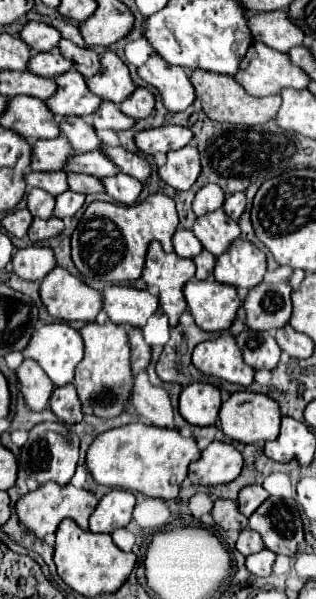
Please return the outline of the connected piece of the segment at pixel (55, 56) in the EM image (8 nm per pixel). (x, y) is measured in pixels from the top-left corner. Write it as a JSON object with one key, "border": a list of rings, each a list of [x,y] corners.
{"border":[[[32,52],[28,62],[32,74],[38,74],[42,78],[56,78],[58,74],[68,72],[72,66],[74,64],[58,52]]]}

